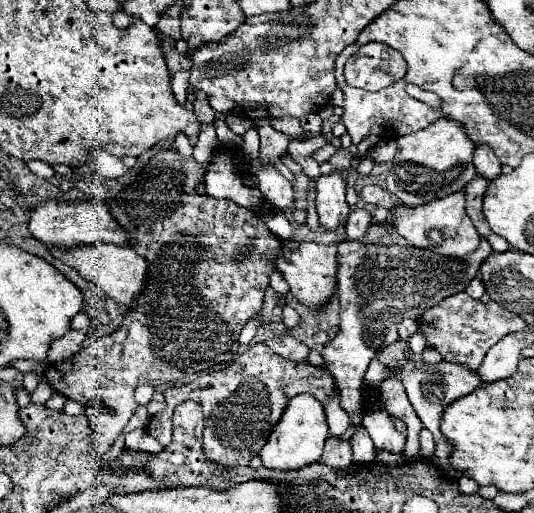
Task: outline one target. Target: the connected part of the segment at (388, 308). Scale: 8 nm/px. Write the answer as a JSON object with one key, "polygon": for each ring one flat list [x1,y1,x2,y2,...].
{"polygon":[[387,219,385,223,371,223,367,233,363,235,363,239,339,243,339,253,337,253,339,289,337,289,337,295,341,301,341,325,339,325,335,339,329,341,321,353,325,363,327,363,329,373,335,379,335,385,339,389,341,405,351,419,351,427,349,427,349,431,345,431,343,437,351,437,351,433,355,433,362,425,363,396,359,387,363,385,363,375,365,375,371,359,375,357,375,347,383,347,385,343,393,343,399,339,395,323,401,321,403,317,417,317,419,319,427,311,427,307,437,305,439,301,443,301,449,295,465,291,469,281,477,277,483,259,491,253,489,243,485,243,485,239,481,239,481,245,477,247,477,251,457,259,457,257,443,257,443,255,413,247,413,245,379,245,379,243,375,243,375,235,399,235,399,233,393,227,393,221]]}

